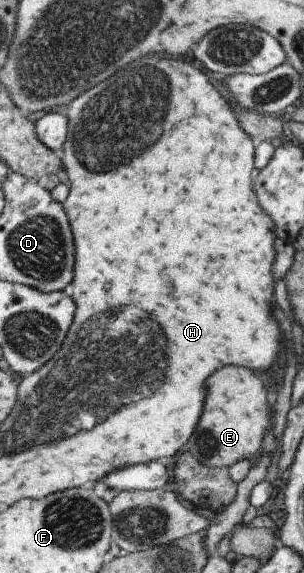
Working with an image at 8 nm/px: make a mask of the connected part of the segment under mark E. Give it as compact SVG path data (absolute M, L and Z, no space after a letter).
M227 365L211 375L207 387L205 411L185 447L207 467L232 468L243 459L257 465L263 457L263 443L273 415L267 389L263 387L259 374L249 367Z

